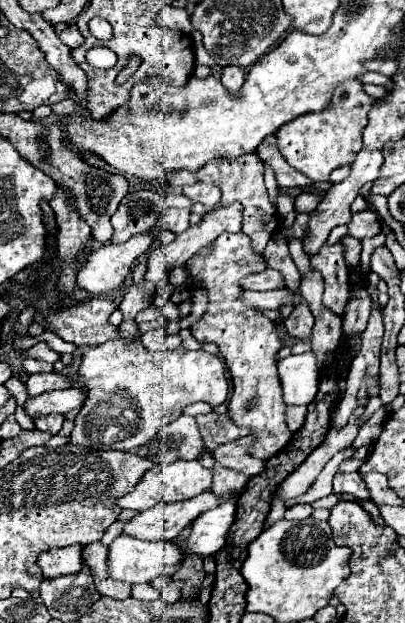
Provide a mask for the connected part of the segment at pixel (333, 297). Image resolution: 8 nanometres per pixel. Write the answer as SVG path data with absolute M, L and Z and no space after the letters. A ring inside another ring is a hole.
M337 241L335 245L323 245L319 253L313 253L311 263L317 271L321 271L325 281L323 301L333 313L343 315L347 297L349 297L349 271L345 265L345 247Z

